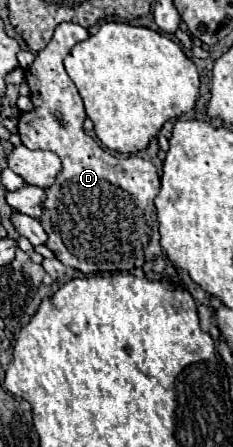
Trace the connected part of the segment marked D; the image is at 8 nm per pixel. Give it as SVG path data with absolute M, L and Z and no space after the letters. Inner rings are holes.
M61 22L55 28L55 34L51 42L35 56L35 62L25 70L25 80L31 88L31 102L35 104L33 112L23 112L19 116L19 136L27 148L39 148L39 150L51 150L55 152L61 162L63 170L57 176L55 184L45 190L47 200L43 206L43 218L41 224L49 236L47 248L53 250L53 254L65 264L71 266L79 272L93 274L93 272L129 272L135 268L141 268L147 260L147 256L157 258L161 256L161 246L159 246L159 232L157 232L157 210L153 204L153 198L159 194L161 182L157 168L139 158L139 156L115 156L109 150L101 148L91 136L83 132L83 120L85 108L83 100L73 84L73 80L67 76L63 68L63 58L69 54L69 50L85 40L89 32L73 22ZM55 112L63 114L63 124L55 120Z

